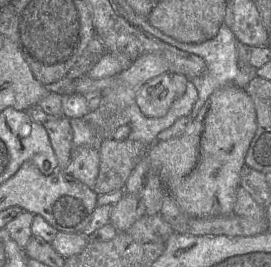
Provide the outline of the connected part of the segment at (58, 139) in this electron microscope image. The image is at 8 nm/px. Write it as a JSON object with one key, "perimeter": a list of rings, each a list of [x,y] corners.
{"perimeter":[[[38,105],[30,107],[26,112],[33,121],[46,129],[58,160],[59,169],[63,171],[69,164],[72,154],[73,130],[70,119],[64,115],[49,115]]]}

